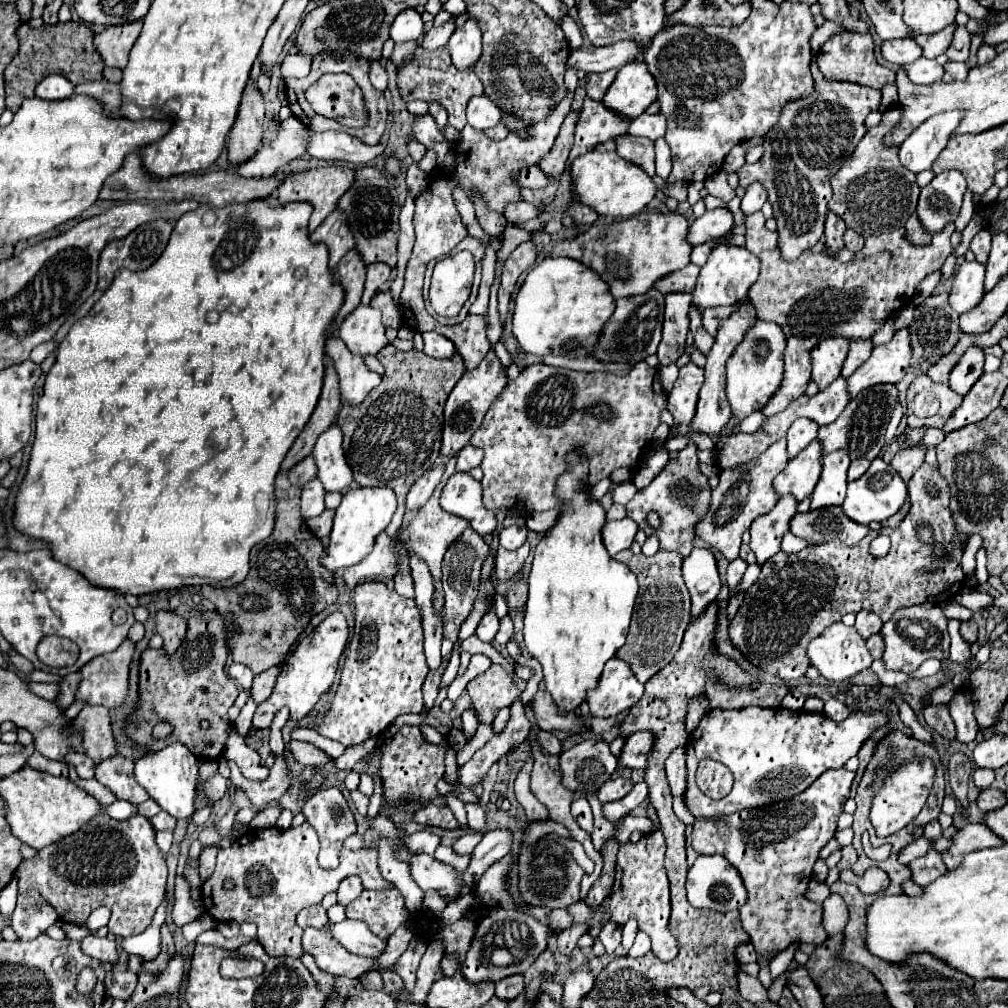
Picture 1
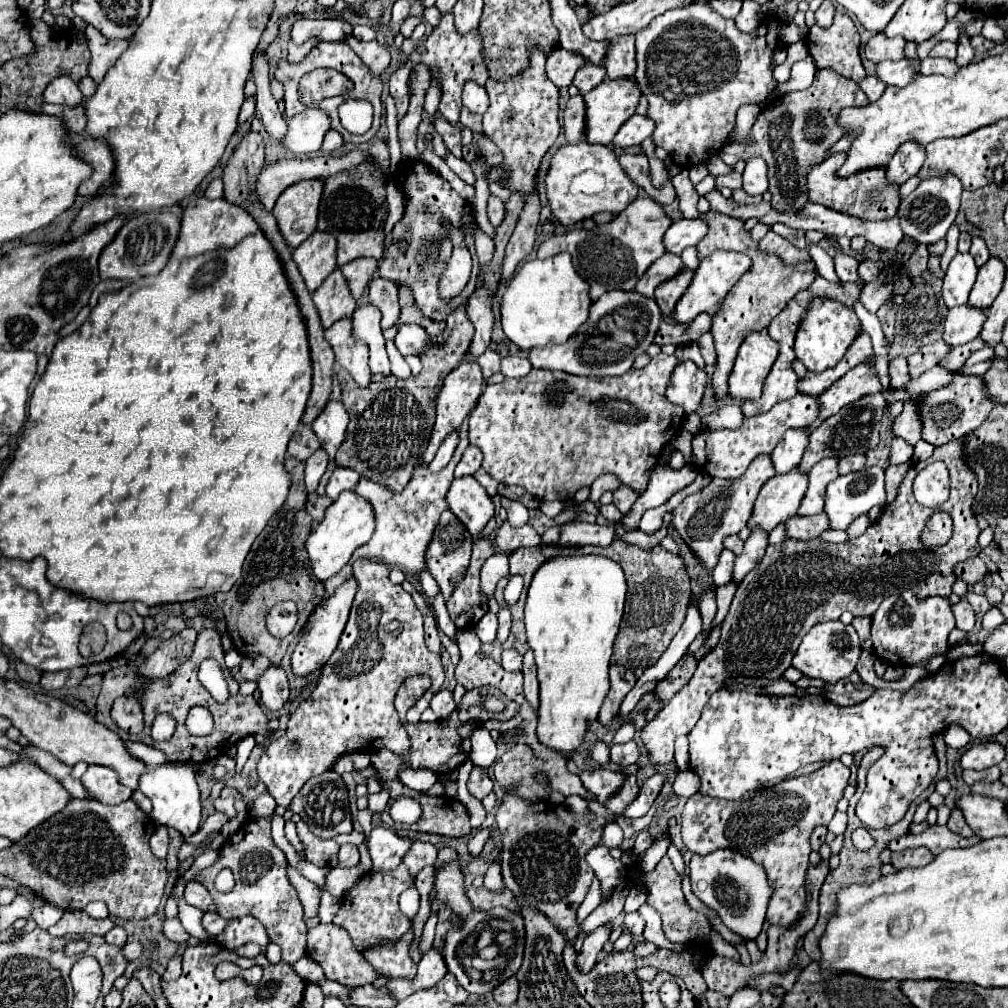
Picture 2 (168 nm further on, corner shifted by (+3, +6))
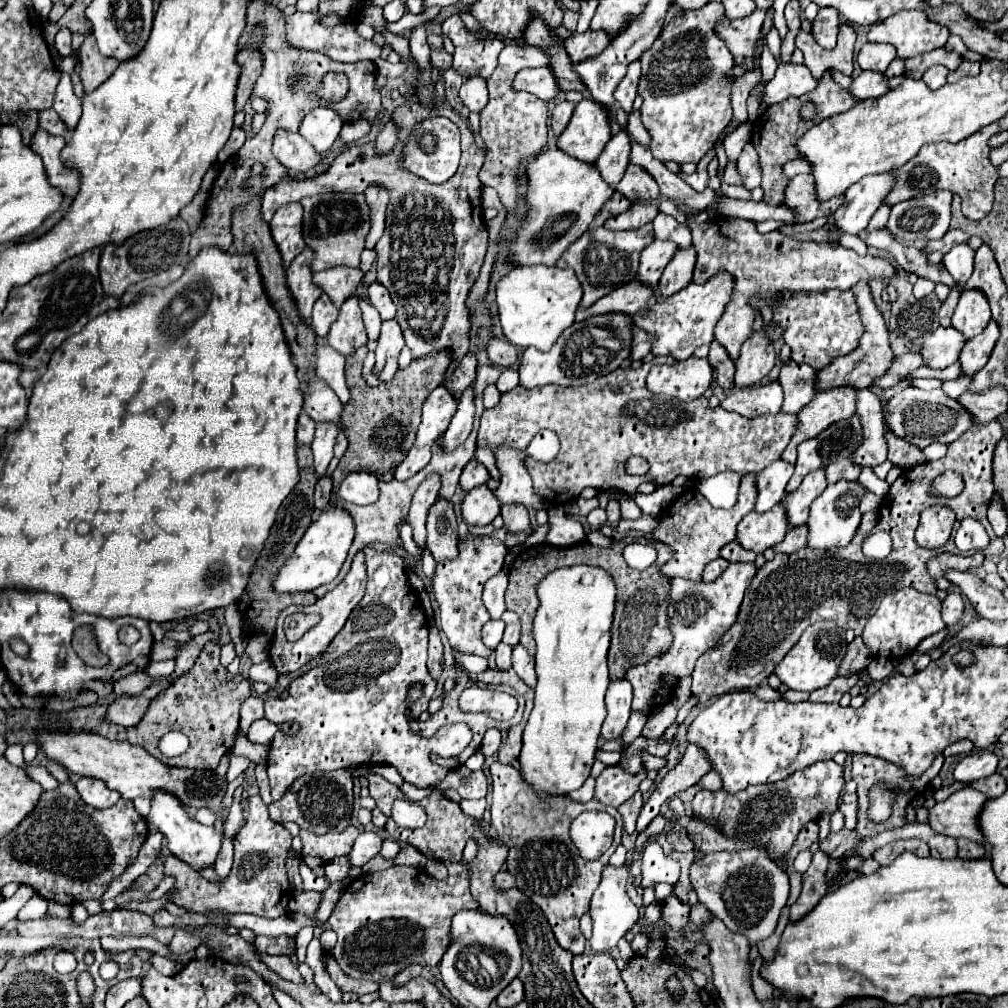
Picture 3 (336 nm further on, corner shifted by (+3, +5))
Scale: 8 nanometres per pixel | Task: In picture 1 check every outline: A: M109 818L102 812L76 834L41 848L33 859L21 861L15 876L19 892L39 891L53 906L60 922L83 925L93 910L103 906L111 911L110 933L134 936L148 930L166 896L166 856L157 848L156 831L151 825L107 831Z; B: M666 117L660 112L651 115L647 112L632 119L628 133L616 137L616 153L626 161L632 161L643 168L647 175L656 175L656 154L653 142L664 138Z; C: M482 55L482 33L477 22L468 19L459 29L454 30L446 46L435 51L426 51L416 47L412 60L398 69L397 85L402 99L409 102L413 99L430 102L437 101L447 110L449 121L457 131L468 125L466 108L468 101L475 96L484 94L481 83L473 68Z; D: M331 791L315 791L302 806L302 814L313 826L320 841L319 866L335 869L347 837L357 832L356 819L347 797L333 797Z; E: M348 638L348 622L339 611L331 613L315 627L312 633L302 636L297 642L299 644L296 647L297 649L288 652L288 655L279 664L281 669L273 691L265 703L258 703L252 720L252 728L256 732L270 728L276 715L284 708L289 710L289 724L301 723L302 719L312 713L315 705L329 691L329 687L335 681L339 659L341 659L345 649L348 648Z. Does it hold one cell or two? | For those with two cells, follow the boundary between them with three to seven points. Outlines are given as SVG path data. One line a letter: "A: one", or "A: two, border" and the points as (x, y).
A: one
B: two, border (627, 133), (645, 136), (653, 141)
C: two, border (446, 46), (449, 58), (454, 66), (462, 72), (472, 69)
D: one
E: one

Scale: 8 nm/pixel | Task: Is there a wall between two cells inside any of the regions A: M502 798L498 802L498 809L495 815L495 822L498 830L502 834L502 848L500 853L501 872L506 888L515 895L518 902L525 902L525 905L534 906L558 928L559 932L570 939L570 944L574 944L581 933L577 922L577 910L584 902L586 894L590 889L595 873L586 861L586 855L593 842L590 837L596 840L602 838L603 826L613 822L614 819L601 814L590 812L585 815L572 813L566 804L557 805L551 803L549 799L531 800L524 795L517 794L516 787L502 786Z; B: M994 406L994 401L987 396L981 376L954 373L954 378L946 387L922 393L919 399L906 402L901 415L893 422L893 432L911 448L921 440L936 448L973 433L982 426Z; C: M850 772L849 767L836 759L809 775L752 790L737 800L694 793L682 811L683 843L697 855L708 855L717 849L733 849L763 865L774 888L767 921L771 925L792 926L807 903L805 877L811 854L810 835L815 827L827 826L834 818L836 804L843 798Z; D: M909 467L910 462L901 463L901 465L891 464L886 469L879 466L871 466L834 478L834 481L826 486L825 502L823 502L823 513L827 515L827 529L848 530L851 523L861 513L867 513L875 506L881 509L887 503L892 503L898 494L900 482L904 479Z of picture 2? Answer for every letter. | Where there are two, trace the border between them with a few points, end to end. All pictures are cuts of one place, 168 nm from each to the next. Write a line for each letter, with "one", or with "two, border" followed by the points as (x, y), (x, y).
A: one
B: two, border (918, 399), (917, 412), (918, 420), (921, 423), (922, 439)
C: one
D: two, border (885, 469), (883, 480), (886, 503)

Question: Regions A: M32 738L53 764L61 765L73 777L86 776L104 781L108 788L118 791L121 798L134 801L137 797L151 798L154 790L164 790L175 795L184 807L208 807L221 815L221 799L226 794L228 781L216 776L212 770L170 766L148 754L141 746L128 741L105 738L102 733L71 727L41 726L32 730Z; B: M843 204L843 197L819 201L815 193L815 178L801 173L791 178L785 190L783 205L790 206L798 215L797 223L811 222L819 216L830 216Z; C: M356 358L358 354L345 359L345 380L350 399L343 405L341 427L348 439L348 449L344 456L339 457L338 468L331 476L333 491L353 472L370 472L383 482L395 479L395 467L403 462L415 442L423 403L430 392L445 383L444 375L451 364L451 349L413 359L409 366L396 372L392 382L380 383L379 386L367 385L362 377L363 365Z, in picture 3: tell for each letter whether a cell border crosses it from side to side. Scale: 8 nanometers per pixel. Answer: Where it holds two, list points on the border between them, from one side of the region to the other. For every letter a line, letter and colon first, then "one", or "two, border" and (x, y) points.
A: one
B: one
C: one

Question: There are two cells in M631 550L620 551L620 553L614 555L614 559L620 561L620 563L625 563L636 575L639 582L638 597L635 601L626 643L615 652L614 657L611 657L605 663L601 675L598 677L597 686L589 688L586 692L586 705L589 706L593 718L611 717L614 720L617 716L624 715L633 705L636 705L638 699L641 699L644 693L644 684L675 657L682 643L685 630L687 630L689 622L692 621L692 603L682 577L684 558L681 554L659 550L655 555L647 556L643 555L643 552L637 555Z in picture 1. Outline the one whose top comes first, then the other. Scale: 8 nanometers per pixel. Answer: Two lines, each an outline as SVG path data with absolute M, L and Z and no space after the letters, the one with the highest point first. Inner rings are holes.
M631 550L614 555L614 559L631 569L639 582L626 643L615 652L615 656L629 665L639 683L645 684L675 657L692 621L692 603L682 577L684 558L681 554L659 550L655 555L647 556L643 552L637 555Z
M611 657L597 680L597 686L586 692L586 705L593 718L622 716L644 693L629 665L621 658Z

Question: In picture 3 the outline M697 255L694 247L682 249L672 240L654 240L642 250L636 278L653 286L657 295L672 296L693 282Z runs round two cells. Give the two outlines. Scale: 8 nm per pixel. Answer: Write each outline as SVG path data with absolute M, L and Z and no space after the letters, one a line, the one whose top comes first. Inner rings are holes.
M654 240L642 250L636 278L643 282L643 285L657 289L662 271L670 263L670 259L674 258L679 248L681 248L680 245L675 244L672 240Z
M694 247L689 249L679 248L674 258L670 259L670 263L662 271L657 284L657 295L662 297L672 296L680 292L682 288L686 288L690 282L693 282L696 259Z

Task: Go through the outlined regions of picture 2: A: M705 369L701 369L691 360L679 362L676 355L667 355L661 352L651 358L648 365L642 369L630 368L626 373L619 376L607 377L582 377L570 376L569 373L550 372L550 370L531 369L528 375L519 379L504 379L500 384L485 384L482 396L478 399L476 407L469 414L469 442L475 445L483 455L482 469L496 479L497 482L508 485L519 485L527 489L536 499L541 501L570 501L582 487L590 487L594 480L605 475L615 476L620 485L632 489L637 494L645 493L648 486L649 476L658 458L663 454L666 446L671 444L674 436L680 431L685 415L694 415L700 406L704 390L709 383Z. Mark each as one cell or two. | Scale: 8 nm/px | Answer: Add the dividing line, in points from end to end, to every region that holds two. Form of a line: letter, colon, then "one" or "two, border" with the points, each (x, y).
A: two, border (678, 361), (669, 375), (664, 394), (672, 403), (679, 405), (686, 414)

